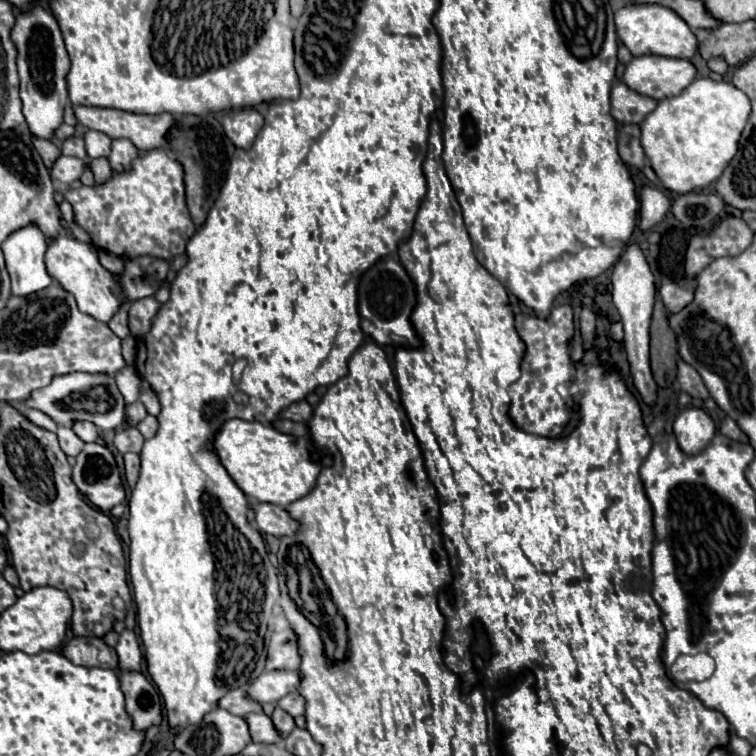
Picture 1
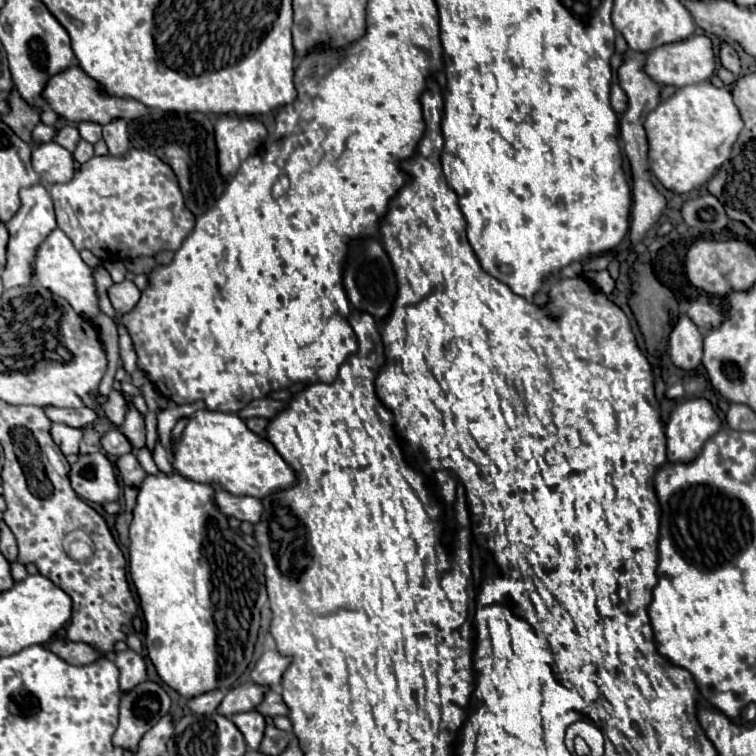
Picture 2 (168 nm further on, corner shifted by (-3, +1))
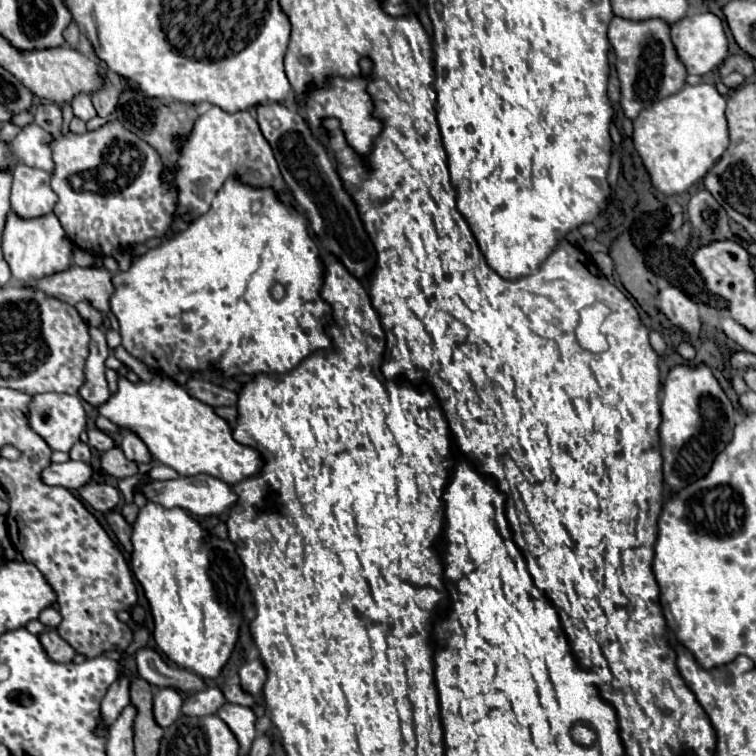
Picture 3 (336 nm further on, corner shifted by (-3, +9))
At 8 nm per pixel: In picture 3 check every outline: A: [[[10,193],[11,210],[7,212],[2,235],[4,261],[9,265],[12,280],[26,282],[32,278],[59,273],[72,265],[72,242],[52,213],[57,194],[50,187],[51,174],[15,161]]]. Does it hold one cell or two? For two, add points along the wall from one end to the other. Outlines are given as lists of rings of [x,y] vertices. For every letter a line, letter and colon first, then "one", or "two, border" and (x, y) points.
A: two, border (11, 210), (24, 217), (39, 216), (46, 212), (51, 213)

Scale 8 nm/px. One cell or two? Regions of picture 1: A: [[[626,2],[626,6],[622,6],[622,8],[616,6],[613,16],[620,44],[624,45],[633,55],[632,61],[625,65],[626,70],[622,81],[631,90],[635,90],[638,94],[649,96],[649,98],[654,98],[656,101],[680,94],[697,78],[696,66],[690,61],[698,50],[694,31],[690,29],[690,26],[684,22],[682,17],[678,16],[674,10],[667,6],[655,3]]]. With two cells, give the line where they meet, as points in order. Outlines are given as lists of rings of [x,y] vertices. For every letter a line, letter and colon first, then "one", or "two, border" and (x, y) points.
A: two, border (633, 57), (646, 53), (655, 53), (689, 59)

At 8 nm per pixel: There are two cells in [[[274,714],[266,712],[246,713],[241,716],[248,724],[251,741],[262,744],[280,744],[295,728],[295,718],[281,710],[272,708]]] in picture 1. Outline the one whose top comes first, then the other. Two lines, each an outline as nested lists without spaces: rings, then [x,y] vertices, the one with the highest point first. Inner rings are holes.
[[[274,707],[272,710],[274,711],[274,714],[270,712],[272,724],[276,727],[280,737],[285,739],[288,737],[288,734],[292,733],[293,728],[295,728],[295,718],[292,718],[290,714],[284,712],[281,708]]]
[[[266,710],[256,713],[246,713],[241,718],[244,718],[244,721],[248,724],[252,742],[262,744],[280,744],[284,742],[276,727],[272,724],[270,714]]]

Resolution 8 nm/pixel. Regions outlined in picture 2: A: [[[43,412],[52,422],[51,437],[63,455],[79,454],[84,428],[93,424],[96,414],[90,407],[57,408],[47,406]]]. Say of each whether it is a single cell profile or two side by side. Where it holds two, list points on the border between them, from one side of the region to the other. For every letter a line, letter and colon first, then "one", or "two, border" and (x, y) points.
A: two, border (52, 423), (60, 422), (82, 429)

